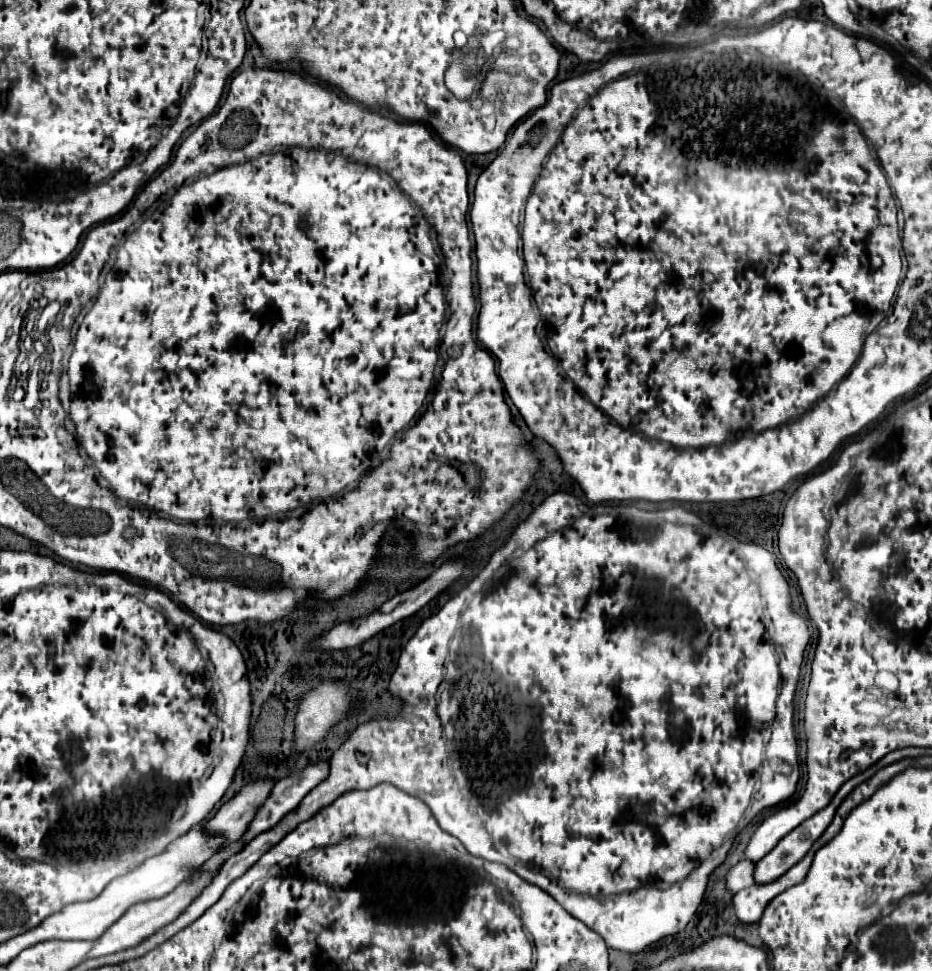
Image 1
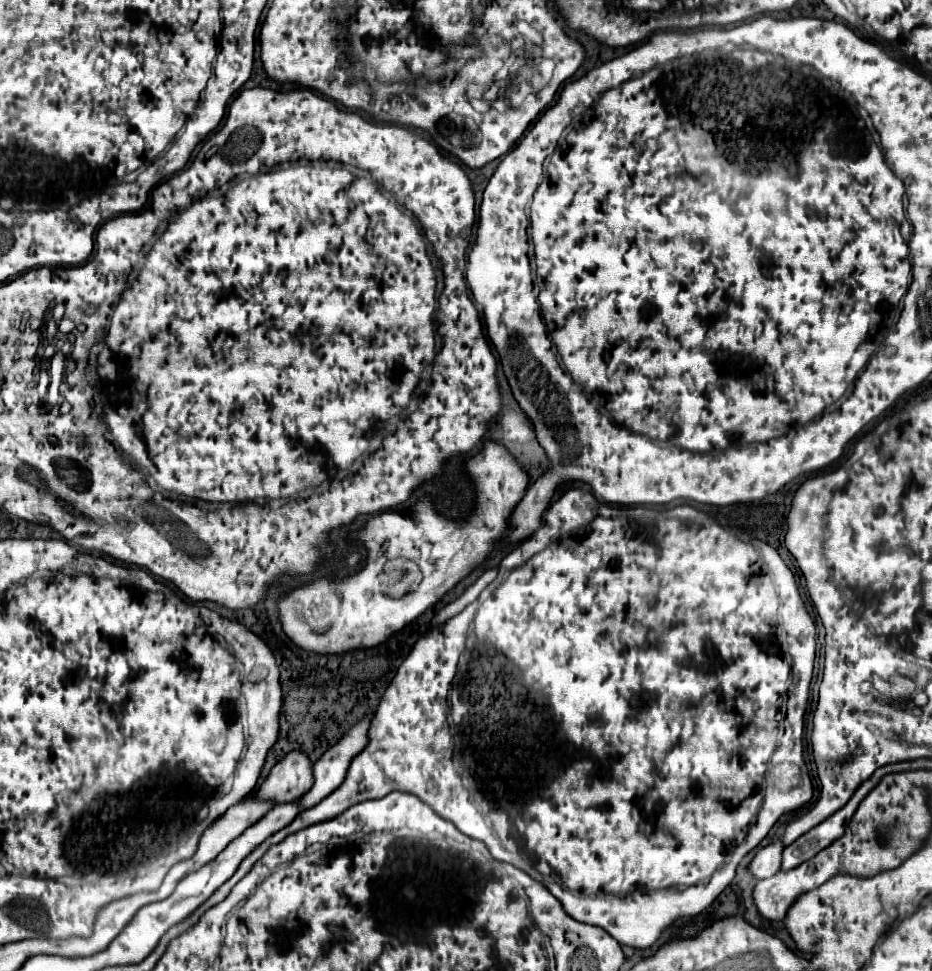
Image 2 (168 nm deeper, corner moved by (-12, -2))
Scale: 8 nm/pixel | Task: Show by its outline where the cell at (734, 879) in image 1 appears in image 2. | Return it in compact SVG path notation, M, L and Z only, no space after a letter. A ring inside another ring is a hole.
M780 841L770 843L766 847L762 847L756 857L750 863L750 873L760 881L766 877L772 877L778 869L780 869L780 861L782 861L782 849L784 845Z

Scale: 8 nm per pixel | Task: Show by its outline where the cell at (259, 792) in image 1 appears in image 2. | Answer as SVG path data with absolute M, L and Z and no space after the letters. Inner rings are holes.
M292 751L274 765L254 797L260 801L272 801L274 805L292 803L310 789L312 781L312 765L306 753Z

